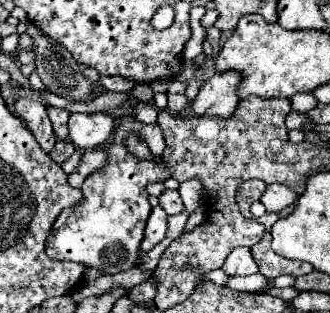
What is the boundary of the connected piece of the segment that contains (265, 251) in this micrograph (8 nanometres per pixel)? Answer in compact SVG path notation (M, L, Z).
M265 213L263 217L259 217L257 221L265 225L265 235L263 239L251 247L253 257L259 265L259 273L263 273L267 279L275 279L283 273L291 273L291 275L305 275L307 273L307 265L301 261L291 261L285 259L281 255L277 255L271 249L271 227L273 223L279 219L279 213Z

